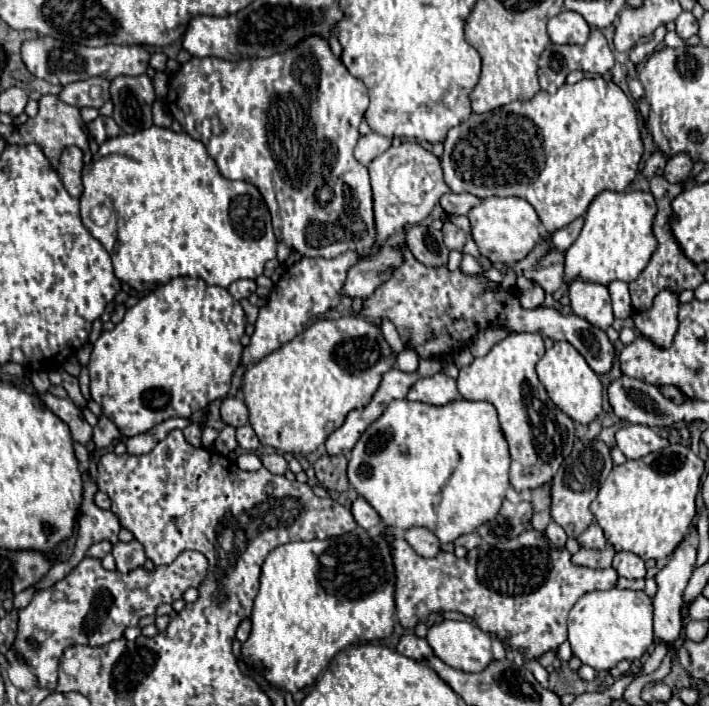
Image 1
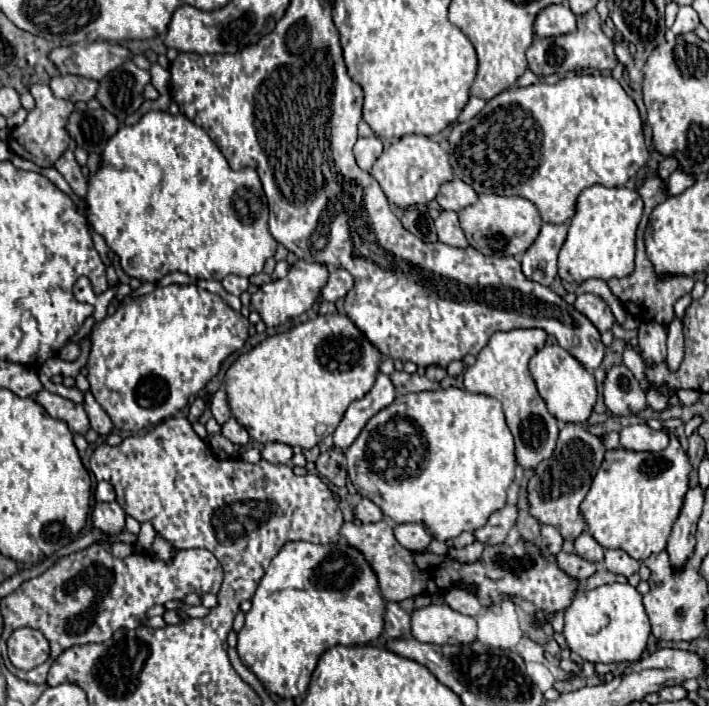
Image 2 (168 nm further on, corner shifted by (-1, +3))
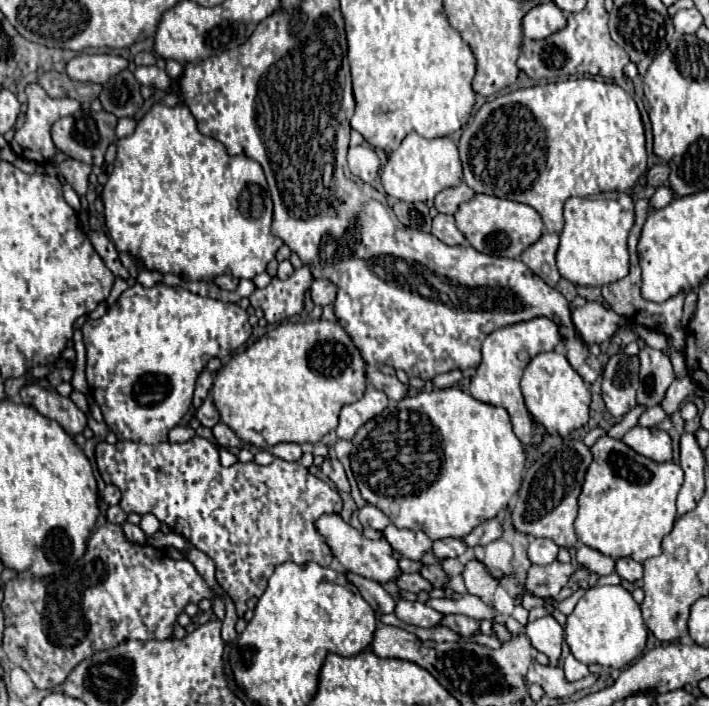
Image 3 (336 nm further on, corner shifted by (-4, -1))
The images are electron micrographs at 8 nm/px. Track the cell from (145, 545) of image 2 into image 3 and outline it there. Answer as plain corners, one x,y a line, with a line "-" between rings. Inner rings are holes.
143,514
143,518
141,518
141,524
139,524
141,528
143,528
143,532
145,534
149,534
149,536
153,536
155,532
159,532
159,520
153,516
153,514

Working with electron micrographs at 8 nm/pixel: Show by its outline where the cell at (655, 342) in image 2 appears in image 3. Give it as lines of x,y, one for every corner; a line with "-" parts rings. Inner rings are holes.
645,346
639,352
641,358
641,370
639,370
639,392
637,392
637,404
651,408
661,404
665,398
667,388
675,380
675,372
671,366
671,360
649,346

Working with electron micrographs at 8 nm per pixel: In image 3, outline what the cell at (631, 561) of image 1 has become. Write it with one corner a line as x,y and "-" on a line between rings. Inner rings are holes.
619,558
615,564
615,572
625,580
635,582
635,580
643,578
643,564
635,562
633,558

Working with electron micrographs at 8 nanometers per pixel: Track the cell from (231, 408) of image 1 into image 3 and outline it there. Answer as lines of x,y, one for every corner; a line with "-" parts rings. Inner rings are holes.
207,396
205,400
203,400
203,404
195,410
195,418
201,422
201,426
205,426
205,428
213,428
217,422
219,422
219,412
217,412
217,408
213,406
213,400
211,400
211,396

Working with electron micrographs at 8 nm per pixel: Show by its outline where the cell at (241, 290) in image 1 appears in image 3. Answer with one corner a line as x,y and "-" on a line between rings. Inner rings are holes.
223,274
223,276
217,276
215,278
215,284
221,288
221,290
235,290
237,284
239,284
239,278
231,276
231,274

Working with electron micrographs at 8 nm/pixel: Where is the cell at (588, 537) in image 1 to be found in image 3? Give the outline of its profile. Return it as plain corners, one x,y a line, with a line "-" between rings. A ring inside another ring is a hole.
579,544
577,546
577,562
587,568
589,572
595,572
599,576
609,576
613,570
615,570
615,560
585,546
585,544

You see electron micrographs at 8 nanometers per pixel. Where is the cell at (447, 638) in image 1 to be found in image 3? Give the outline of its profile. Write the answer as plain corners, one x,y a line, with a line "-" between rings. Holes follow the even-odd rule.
397,600
395,616
405,624
415,624
415,626
425,626
425,628
437,626
441,622
441,618
443,618
443,614
429,608
427,604
407,602
407,600

